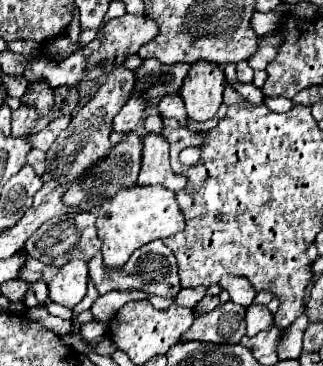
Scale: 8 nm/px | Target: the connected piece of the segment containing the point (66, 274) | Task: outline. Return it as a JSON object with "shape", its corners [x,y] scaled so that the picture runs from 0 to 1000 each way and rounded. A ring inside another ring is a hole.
{"shape":[[[260,708],[217,713],[149,773],[155,817],[167,828],[229,844],[266,806],[266,768],[272,768],[272,719]]]}

